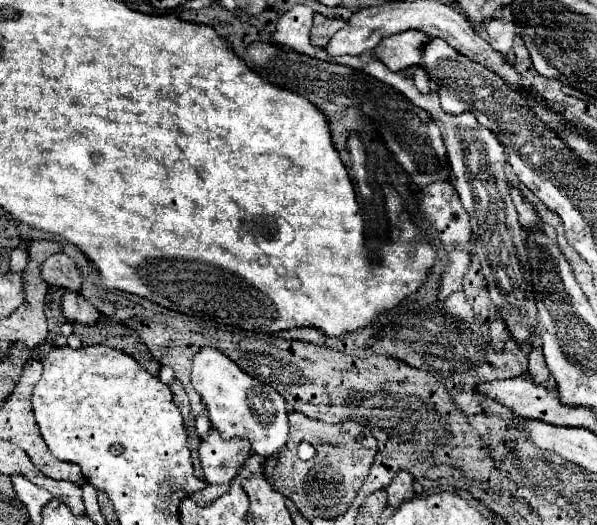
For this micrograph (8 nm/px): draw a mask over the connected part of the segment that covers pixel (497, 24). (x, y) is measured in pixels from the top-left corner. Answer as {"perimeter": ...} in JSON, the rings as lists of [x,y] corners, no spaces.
{"perimeter":[[[491,19],[487,23],[487,34],[489,36],[489,44],[495,46],[497,50],[501,50],[503,54],[507,54],[513,48],[514,39],[517,35],[517,26],[515,21],[505,21],[502,19]]]}

